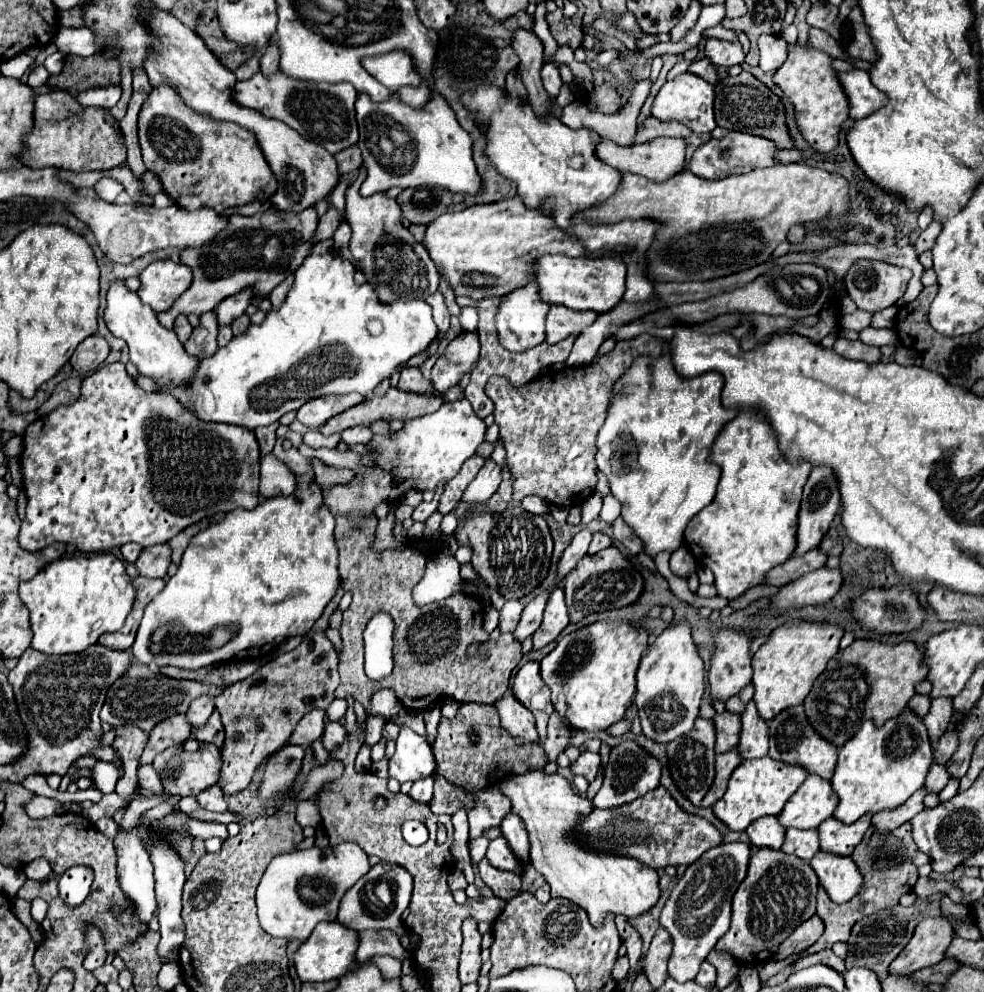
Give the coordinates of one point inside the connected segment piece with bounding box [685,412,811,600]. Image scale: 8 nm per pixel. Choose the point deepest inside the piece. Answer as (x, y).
(750, 526)

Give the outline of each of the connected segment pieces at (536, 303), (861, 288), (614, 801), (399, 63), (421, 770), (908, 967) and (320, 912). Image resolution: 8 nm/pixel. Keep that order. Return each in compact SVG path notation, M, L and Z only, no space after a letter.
M527 284L521 286L501 298L501 304L495 314L495 328L499 342L509 352L525 352L545 340L545 314L549 310L549 304L543 302L537 294L537 286Z
M855 260L843 282L849 298L861 310L883 310L893 306L907 290L913 272L879 260Z
M623 740L611 748L609 762L605 766L605 780L601 790L593 798L593 804L597 808L609 808L609 806L621 806L625 802L633 802L645 792L657 788L659 780L661 780L661 762L655 756L651 756L645 748L641 748L635 740Z
M389 52L383 56L365 58L365 68L371 70L379 82L383 82L389 90L397 90L403 84L417 84L419 76L411 64L411 58L405 52Z
M401 726L397 750L389 760L389 774L401 784L405 780L419 780L435 772L435 758L427 740L413 730Z
M943 916L923 918L915 926L915 932L913 932L909 944L891 962L889 972L913 974L921 968L939 964L945 958L945 952L947 952L953 936L955 936L955 932L947 918L943 918Z
M351 842L329 848L309 848L281 854L271 860L257 886L257 916L269 936L305 942L317 922L335 920L339 900L363 874L369 872L367 854Z

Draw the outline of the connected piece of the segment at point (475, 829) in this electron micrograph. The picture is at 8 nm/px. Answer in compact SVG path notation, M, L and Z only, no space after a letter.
M489 786L489 790L471 790L475 804L469 810L469 826L471 826L471 838L481 836L483 830L491 826L499 826L501 818L511 810L511 802L499 786Z

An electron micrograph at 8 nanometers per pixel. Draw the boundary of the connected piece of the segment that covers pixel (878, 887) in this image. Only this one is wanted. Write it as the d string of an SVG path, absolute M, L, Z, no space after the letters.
M909 822L901 824L899 828L895 828L891 832L871 830L859 842L859 846L851 854L851 858L855 860L855 864L859 866L859 870L861 870L861 874L865 878L865 886L863 886L861 894L857 894L855 900L849 900L849 904L835 904L835 902L829 900L827 892L823 888L819 888L819 894L817 894L817 914L823 918L825 932L817 940L817 944L807 950L807 954L831 948L839 940L845 942L849 938L849 932L851 932L851 928L853 928L855 922L859 922L861 918L865 918L865 916L869 916L873 912L897 906L899 898L903 894L911 892L911 890L905 890L905 888L913 888L915 882L917 882L917 878L919 878L917 866L913 864L913 856L917 854L917 850L919 848L917 848L917 844L913 840L911 824Z

